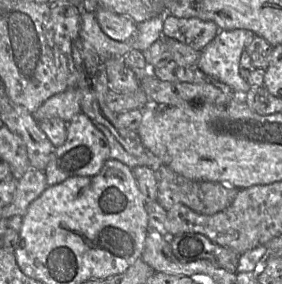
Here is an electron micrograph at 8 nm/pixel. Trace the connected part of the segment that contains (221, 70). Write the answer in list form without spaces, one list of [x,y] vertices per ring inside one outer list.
[[[220,30],[202,51],[197,67],[207,76],[237,93],[246,93],[250,85],[239,73],[240,58],[246,45],[256,36],[250,30]]]

